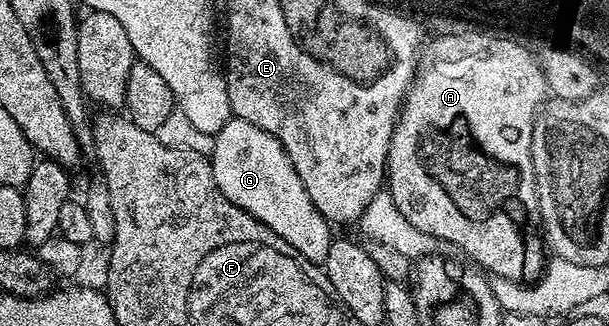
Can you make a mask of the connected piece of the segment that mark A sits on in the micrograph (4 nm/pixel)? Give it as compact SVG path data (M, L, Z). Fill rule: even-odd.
M478 29L428 40L391 137L387 190L415 229L442 244L454 243L490 276L528 285L536 283L547 266L531 157L533 121L546 102L547 86L538 56L516 42L516 38Z

